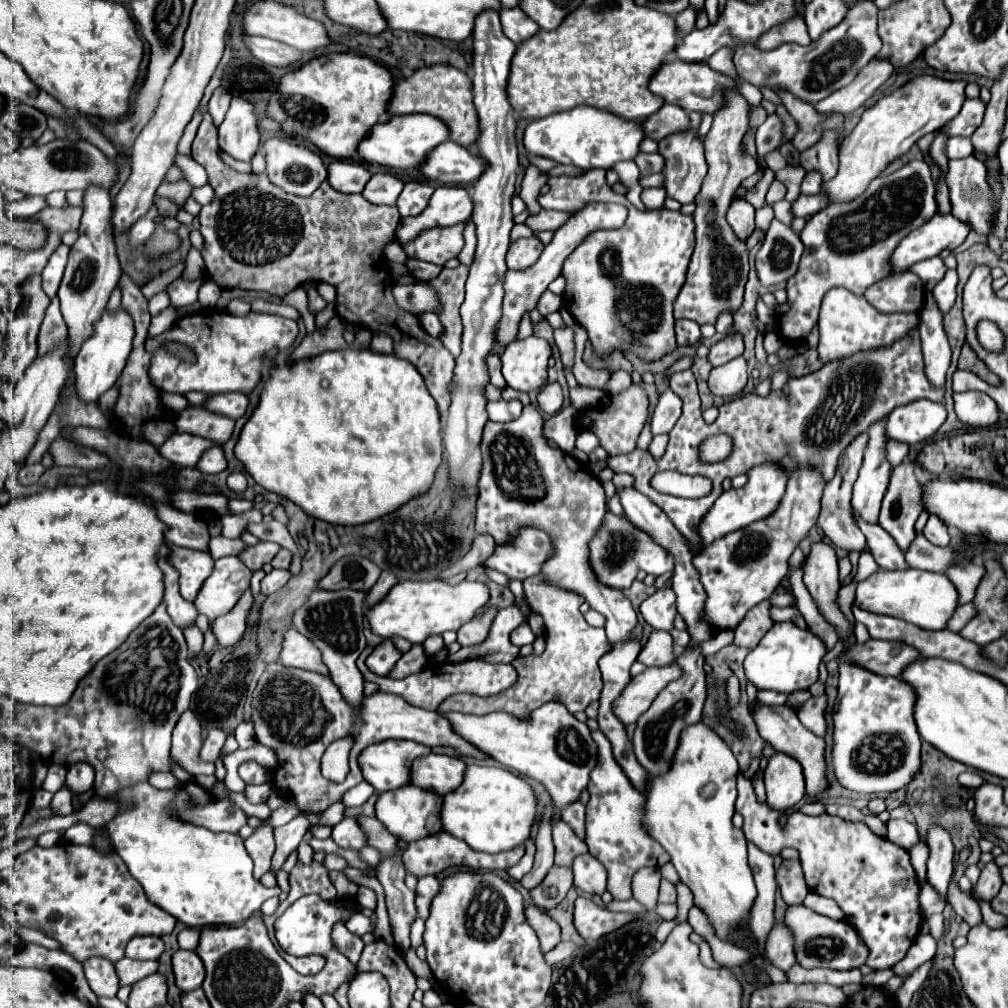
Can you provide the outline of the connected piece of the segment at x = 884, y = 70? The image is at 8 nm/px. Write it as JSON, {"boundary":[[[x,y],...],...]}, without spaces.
{"boundary":[[[872,61],[854,77],[850,85],[838,89],[836,93],[820,101],[816,105],[816,111],[820,115],[852,113],[858,107],[862,107],[892,73],[894,73],[894,67],[888,61]]]}

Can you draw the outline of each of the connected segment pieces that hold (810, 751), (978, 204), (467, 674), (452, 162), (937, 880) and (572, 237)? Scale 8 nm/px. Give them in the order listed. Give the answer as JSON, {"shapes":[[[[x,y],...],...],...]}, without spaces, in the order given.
{"shapes":[[[[756,705],[754,711],[754,721],[758,725],[760,737],[772,745],[774,751],[786,753],[794,757],[804,771],[806,777],[806,795],[816,797],[818,793],[826,791],[830,787],[828,777],[826,777],[826,761],[824,761],[824,739],[816,737],[812,731],[804,729],[804,725],[798,721],[796,711],[788,707],[768,707],[768,705]]],[[[974,155],[964,157],[964,159],[950,159],[948,173],[946,173],[946,185],[948,185],[948,193],[950,193],[950,203],[952,203],[952,215],[958,217],[960,221],[972,225],[974,231],[990,235],[994,229],[994,223],[992,223],[992,201],[988,197],[984,165]]],[[[367,645],[367,648],[360,655],[360,671],[364,673],[366,681],[372,681],[380,687],[380,691],[386,691],[386,693],[394,693],[394,695],[400,695],[404,697],[408,703],[412,703],[414,707],[420,707],[428,711],[436,711],[438,705],[454,695],[454,693],[474,693],[474,695],[480,695],[480,697],[488,697],[488,695],[496,695],[504,689],[508,689],[514,681],[516,681],[516,669],[512,665],[494,665],[494,663],[484,663],[484,661],[466,661],[466,663],[460,663],[460,665],[454,665],[454,663],[434,663],[434,665],[428,665],[424,671],[416,673],[416,675],[408,675],[404,679],[392,679],[392,677],[380,677],[380,675],[374,675],[368,671],[366,666],[366,659],[371,654],[375,646]]],[[[446,141],[432,151],[432,157],[428,157],[428,165],[424,165],[422,173],[442,185],[468,187],[482,177],[486,167],[488,161],[484,161],[484,157],[456,145],[454,141]]],[[[932,825],[928,831],[928,849],[930,849],[930,857],[926,863],[928,883],[938,891],[942,901],[946,901],[948,883],[952,877],[952,857],[954,857],[954,845],[948,831],[944,831],[938,825]]],[[[588,203],[586,207],[582,207],[578,213],[574,213],[560,229],[554,231],[552,241],[546,245],[540,261],[524,271],[506,271],[504,277],[504,301],[502,301],[502,317],[498,321],[496,327],[496,343],[500,347],[506,347],[510,341],[516,339],[518,335],[518,325],[522,321],[522,317],[530,311],[536,309],[542,293],[548,289],[548,283],[552,283],[560,273],[562,273],[562,265],[568,259],[568,255],[584,241],[584,237],[596,229],[614,229],[624,225],[626,221],[626,209],[622,205],[616,203]]]]}

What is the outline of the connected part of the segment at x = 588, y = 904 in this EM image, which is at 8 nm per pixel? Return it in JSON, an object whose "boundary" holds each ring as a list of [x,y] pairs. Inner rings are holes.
{"boundary":[[[586,897],[576,899],[574,909],[574,925],[584,939],[598,939],[610,931],[620,929],[624,923],[632,921],[636,915],[632,913],[614,913],[608,911]]]}

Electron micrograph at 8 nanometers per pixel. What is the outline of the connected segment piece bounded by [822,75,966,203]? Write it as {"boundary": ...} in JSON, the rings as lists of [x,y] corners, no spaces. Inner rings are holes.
{"boundary":[[[922,75],[906,83],[888,97],[882,97],[874,107],[866,109],[860,123],[844,137],[838,147],[840,167],[832,181],[822,183],[822,193],[830,203],[848,203],[860,197],[872,179],[876,179],[894,159],[908,153],[910,147],[926,133],[938,131],[946,121],[956,117],[964,103],[964,81],[944,81]]]}

